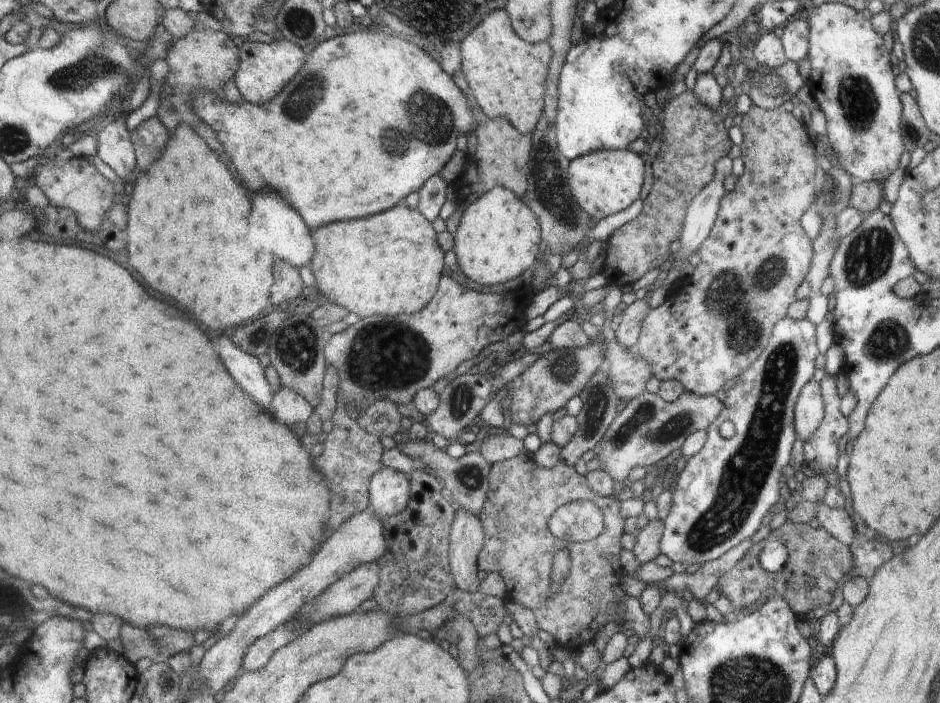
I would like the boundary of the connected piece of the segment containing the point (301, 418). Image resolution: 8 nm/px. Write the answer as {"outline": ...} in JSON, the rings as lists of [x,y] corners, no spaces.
{"outline":[[[281,387],[274,392],[270,405],[276,420],[287,424],[288,427],[307,422],[314,411],[314,408],[302,395],[298,395],[287,387]]]}

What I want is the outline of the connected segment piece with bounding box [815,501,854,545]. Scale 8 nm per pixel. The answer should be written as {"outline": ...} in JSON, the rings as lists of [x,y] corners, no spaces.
{"outline":[[[822,501],[816,503],[819,508],[816,514],[815,524],[823,530],[828,530],[840,543],[850,545],[854,536],[854,526],[850,516],[846,514],[846,508],[829,508]]]}

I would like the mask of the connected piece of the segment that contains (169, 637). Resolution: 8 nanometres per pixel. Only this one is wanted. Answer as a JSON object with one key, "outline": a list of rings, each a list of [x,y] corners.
{"outline":[[[127,623],[120,634],[126,650],[122,655],[137,665],[144,659],[155,664],[166,663],[174,655],[188,653],[196,646],[195,632],[172,630],[162,625],[140,627]]]}

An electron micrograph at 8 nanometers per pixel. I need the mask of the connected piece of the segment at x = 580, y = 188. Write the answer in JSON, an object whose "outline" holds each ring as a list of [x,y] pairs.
{"outline":[[[601,149],[569,162],[569,186],[572,197],[594,222],[625,211],[640,196],[642,182],[642,157],[628,150]]]}

